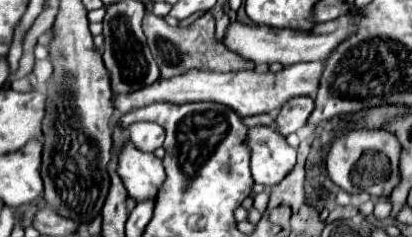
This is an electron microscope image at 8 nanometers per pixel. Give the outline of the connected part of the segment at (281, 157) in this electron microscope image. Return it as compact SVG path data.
M276 126L250 128L248 142L252 148L250 172L256 184L272 188L294 168L296 150L286 144Z

